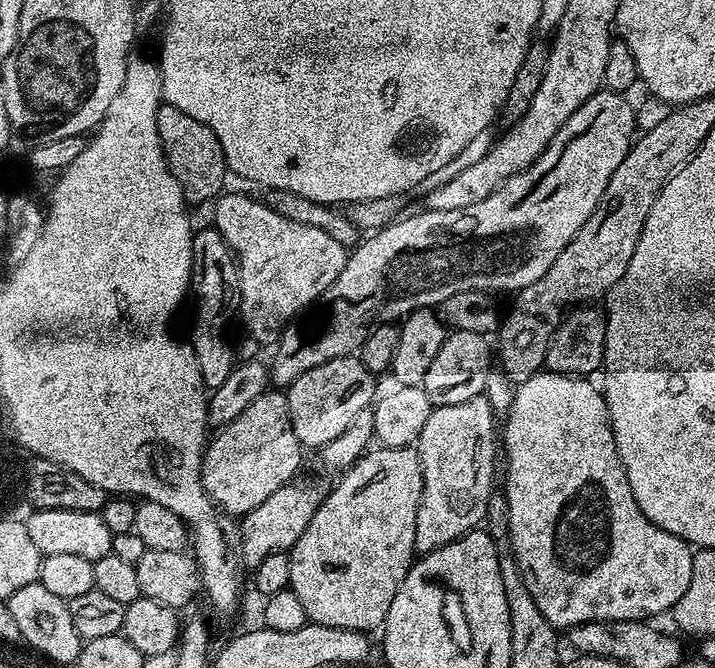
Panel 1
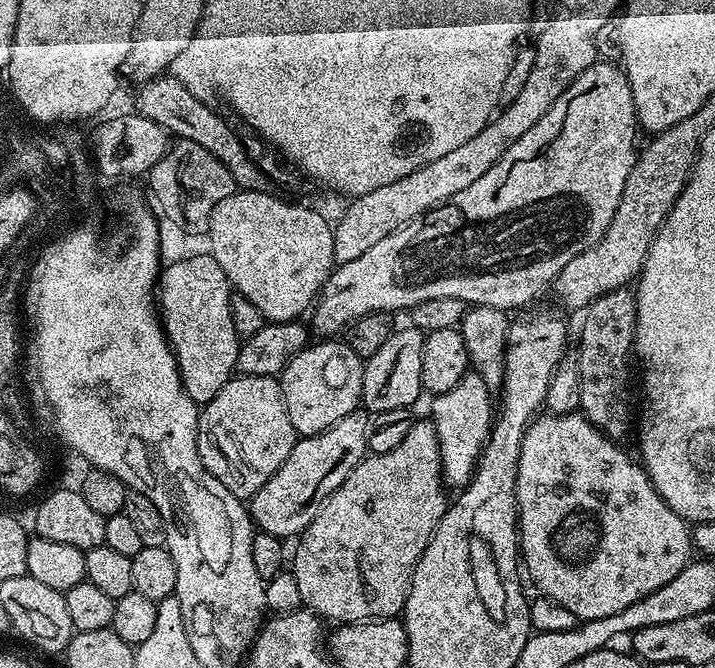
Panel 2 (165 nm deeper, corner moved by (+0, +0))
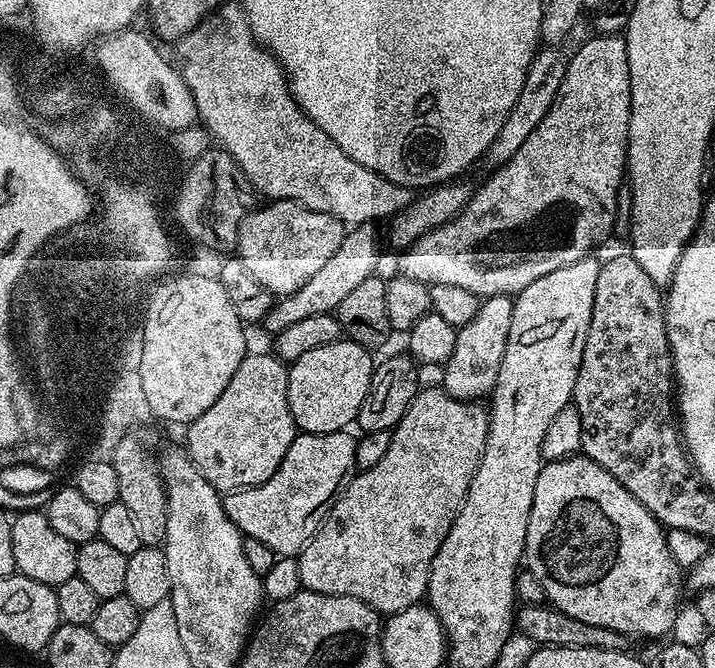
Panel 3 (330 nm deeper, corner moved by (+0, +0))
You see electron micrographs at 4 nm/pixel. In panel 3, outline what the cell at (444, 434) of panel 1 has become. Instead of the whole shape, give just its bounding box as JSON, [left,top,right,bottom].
[442,296,513,402]

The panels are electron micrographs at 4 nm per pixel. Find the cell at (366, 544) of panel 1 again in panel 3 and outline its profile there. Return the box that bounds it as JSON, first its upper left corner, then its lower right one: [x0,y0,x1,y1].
[298,386,490,614]

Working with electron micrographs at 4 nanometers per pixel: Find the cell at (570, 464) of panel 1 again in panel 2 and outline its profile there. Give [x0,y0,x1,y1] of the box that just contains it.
[516,412,693,621]

